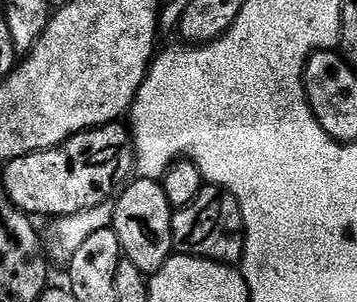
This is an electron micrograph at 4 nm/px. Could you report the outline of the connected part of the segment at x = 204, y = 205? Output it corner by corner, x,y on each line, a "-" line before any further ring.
203,185
192,204
174,210
172,236
177,253
207,258
210,262
241,263
246,233
240,204
227,190
219,186

